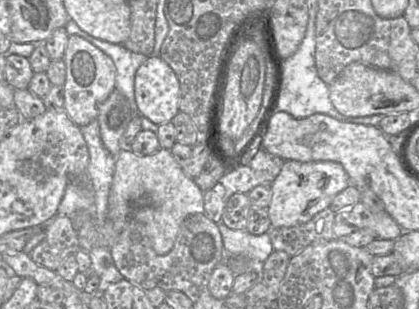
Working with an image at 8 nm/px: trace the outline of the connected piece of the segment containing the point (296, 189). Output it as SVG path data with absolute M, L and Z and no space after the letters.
M286 160L271 185L272 197L267 209L272 227L294 227L309 222L349 185L350 178L340 163Z

